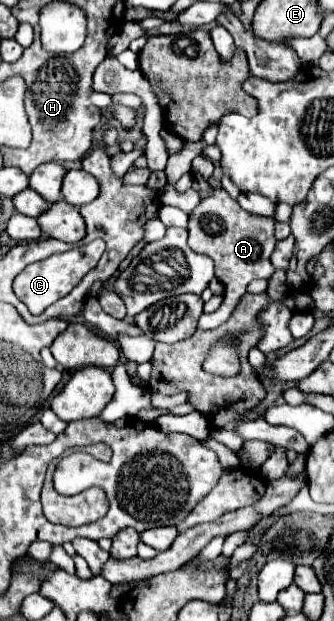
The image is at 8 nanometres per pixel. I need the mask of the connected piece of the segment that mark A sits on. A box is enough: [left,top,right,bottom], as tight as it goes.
[189,188,277,330]

